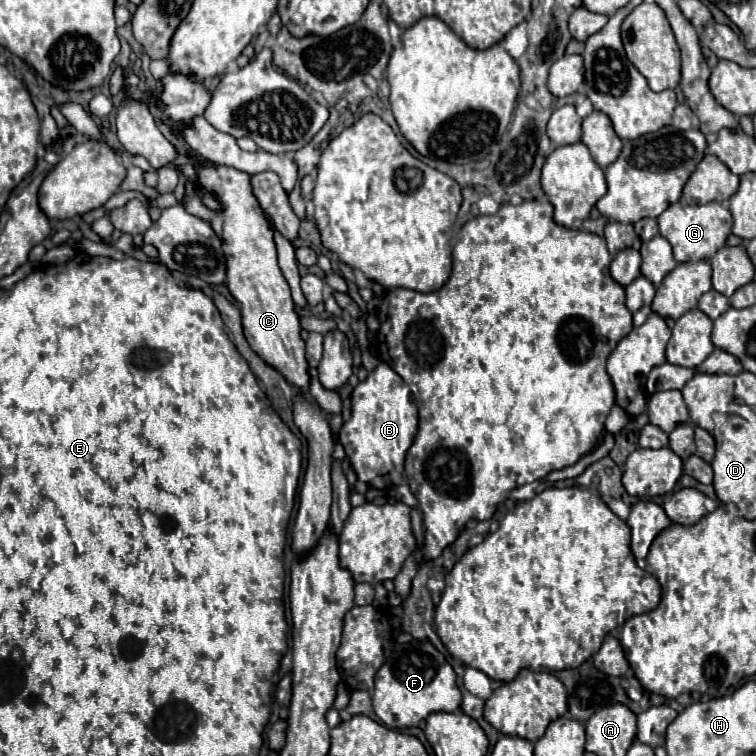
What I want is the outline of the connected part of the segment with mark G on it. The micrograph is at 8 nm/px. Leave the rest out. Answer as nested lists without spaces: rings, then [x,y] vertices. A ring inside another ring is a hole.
[[[685,202],[671,204],[659,218],[659,230],[661,236],[669,240],[673,246],[673,256],[677,262],[689,262],[689,260],[709,260],[721,246],[725,246],[727,236],[731,234],[733,218],[731,212],[721,206],[719,202],[709,202],[701,206],[689,206]]]

